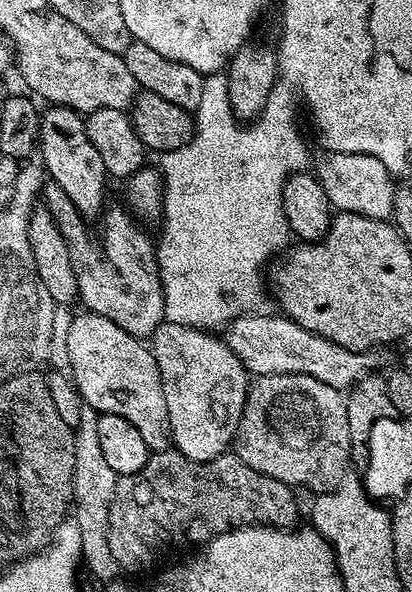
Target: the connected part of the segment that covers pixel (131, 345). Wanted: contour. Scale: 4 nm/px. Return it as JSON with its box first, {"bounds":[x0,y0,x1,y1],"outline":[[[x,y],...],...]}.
{"bounds":[65,310,174,453],"outline":[[[88,310],[82,311],[82,316],[77,316],[69,324],[69,329],[65,332],[65,352],[69,355],[69,368],[71,379],[75,387],[77,387],[77,395],[81,397],[86,405],[89,404],[94,408],[97,414],[115,414],[119,418],[127,418],[127,422],[131,422],[131,426],[135,426],[135,430],[139,430],[139,434],[143,434],[143,442],[147,442],[150,453],[167,452],[174,447],[173,431],[171,430],[171,418],[167,414],[167,398],[163,398],[163,384],[160,381],[159,366],[155,362],[152,351],[148,347],[145,348],[128,332],[128,327],[122,326],[118,321],[108,320],[99,314]]]}

